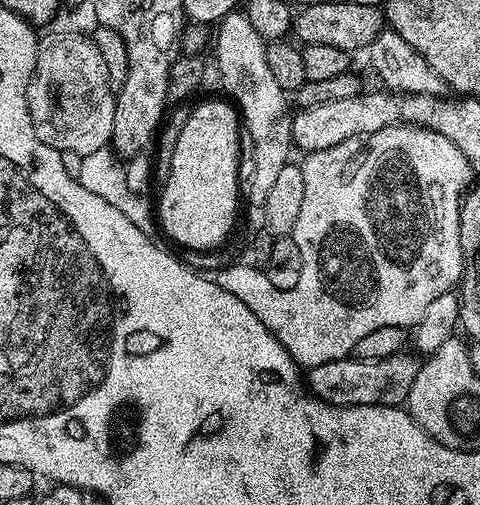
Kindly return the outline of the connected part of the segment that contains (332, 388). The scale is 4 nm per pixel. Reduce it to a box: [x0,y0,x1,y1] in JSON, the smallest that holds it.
[309,351,418,406]

